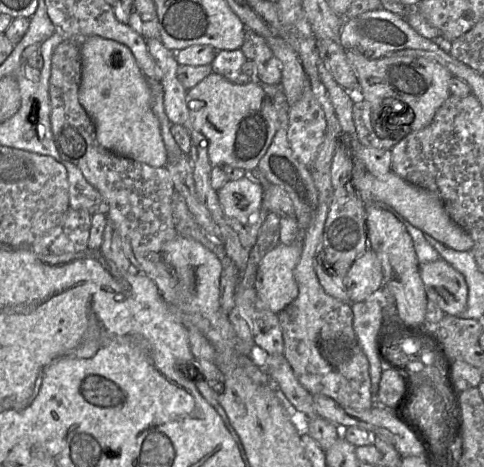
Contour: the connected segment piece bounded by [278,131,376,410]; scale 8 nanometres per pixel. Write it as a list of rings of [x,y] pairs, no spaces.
[[[327,131],[311,166],[312,178],[318,191],[319,209],[314,221],[304,232],[302,253],[294,271],[294,278],[299,288],[298,296],[278,314],[278,317],[284,341],[283,355],[299,383],[312,395],[323,395],[343,406],[356,410],[366,410],[376,404],[376,398],[371,390],[369,361],[360,347],[353,329],[353,312],[351,309],[353,303],[345,303],[329,295],[321,286],[314,269],[315,255],[322,242],[324,224],[333,198],[331,165],[338,143],[339,138]]]

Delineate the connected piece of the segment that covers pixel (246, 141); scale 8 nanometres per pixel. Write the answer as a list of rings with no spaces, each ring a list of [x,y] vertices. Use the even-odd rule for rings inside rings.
[[[212,72],[196,86],[187,90],[187,105],[197,100],[203,101],[204,106],[199,110],[189,110],[189,117],[194,129],[202,133],[208,141],[208,158],[212,167],[228,165],[247,173],[256,170],[277,131],[277,114],[272,105],[269,90],[259,81],[235,84]]]

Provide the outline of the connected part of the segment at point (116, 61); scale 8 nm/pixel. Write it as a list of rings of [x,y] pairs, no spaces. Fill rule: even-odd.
[[[99,36],[78,40],[82,61],[78,101],[94,122],[97,141],[117,155],[152,167],[165,167],[167,151],[159,120],[151,108],[150,88],[131,50]]]

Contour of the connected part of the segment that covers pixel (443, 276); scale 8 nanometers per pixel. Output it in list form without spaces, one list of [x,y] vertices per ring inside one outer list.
[[[443,259],[421,264],[420,276],[427,298],[449,315],[463,313],[468,301],[468,285],[464,276]]]

